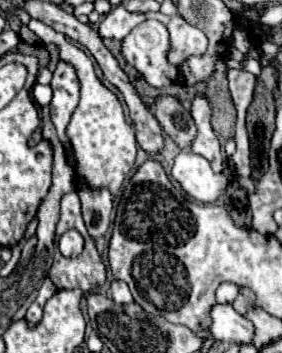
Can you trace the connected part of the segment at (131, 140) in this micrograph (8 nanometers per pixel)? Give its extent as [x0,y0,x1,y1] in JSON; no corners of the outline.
[28,20,136,196]

